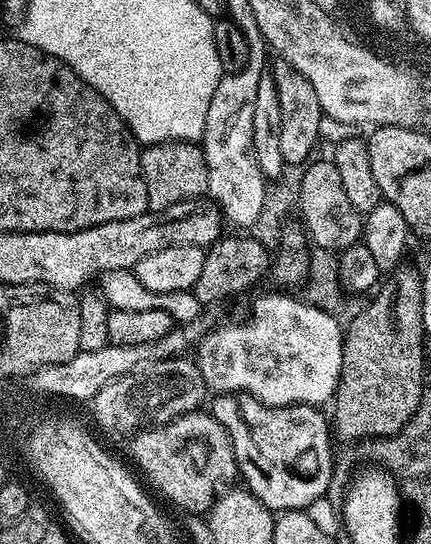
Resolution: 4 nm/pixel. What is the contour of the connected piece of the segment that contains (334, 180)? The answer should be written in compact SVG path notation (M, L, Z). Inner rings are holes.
M330 159L313 160L308 163L304 181L301 182L301 211L309 240L319 250L339 253L350 245L359 242L362 234L363 216L350 205L343 192L342 177L336 164Z

